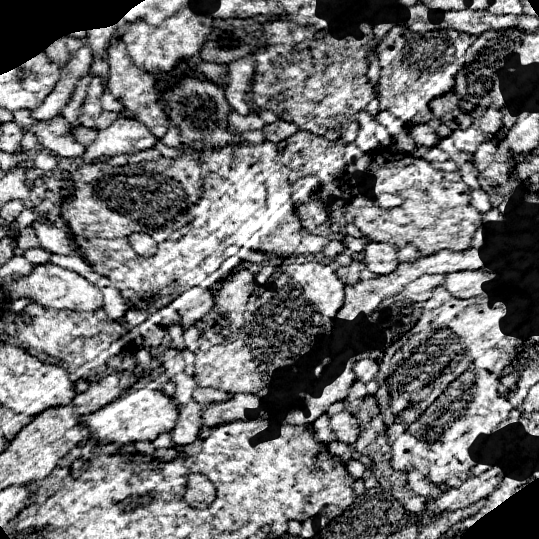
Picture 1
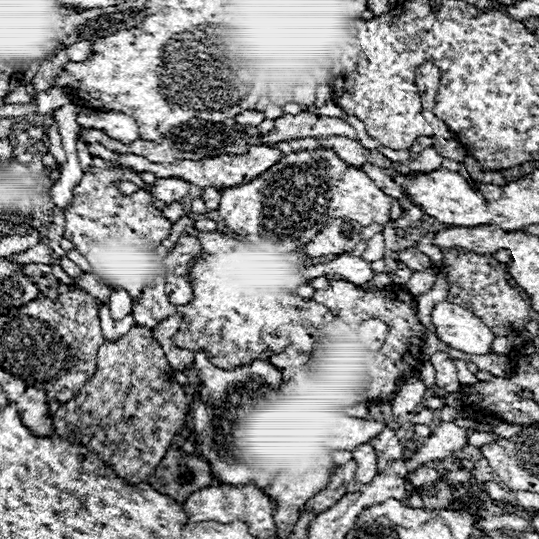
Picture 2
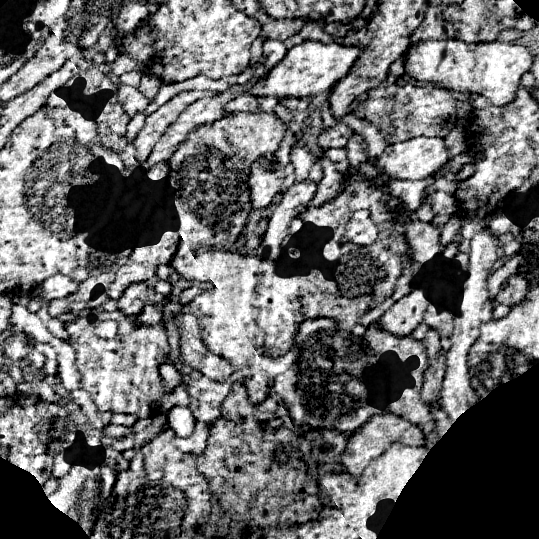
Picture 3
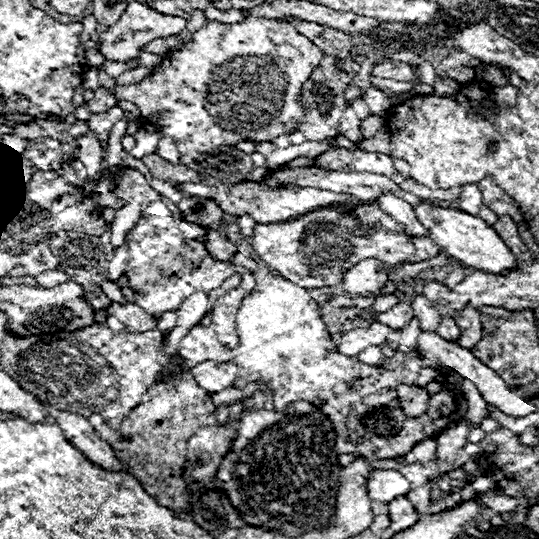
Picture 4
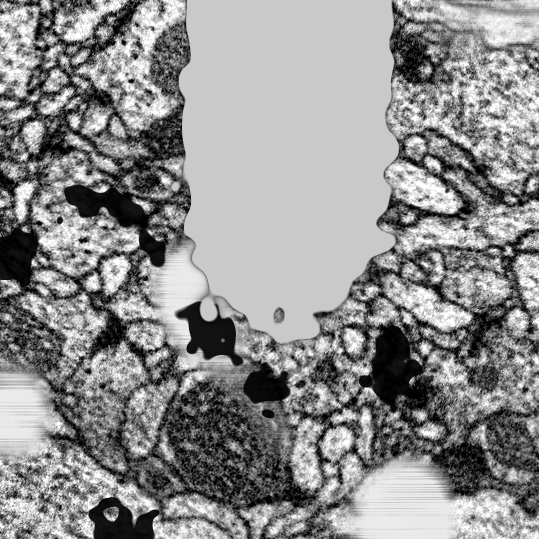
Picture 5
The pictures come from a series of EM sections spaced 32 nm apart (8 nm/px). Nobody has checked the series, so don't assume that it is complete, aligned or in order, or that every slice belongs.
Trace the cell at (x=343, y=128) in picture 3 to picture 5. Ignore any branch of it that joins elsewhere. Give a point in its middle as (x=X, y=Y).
(x=493, y=224)

